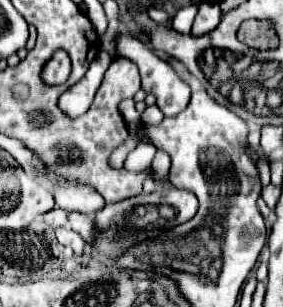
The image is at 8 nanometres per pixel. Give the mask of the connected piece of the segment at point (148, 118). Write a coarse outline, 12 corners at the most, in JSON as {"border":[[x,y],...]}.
{"border":[[157,105],[141,113],[145,125],[157,125],[163,121],[163,113]]}

